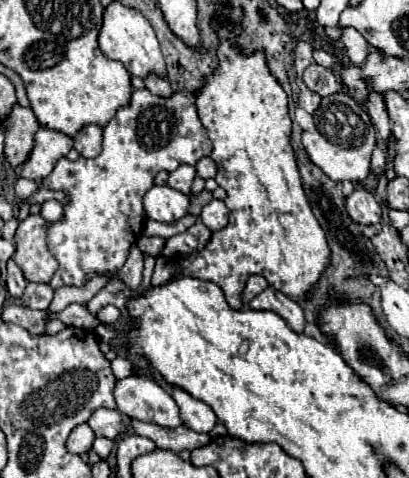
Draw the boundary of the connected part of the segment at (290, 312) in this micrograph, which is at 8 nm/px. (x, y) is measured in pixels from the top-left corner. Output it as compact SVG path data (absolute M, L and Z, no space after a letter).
M268 286L264 292L260 292L252 302L250 308L254 310L270 310L276 312L278 316L282 316L286 320L286 324L294 330L294 332L302 332L306 326L306 318L304 318L304 310L298 306L298 302L294 302L292 298L288 298L286 294L278 292L276 288Z

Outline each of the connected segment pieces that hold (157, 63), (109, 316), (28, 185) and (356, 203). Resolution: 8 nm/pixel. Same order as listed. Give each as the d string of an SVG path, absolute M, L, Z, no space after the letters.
M112 2L104 10L104 24L100 30L100 50L106 58L118 60L124 64L124 68L138 78L146 78L148 74L156 74L160 78L166 78L166 62L160 52L158 38L150 26L150 22L134 8L122 6L120 2Z
M106 306L106 308L102 308L100 314L98 314L98 320L100 320L100 324L104 324L104 326L112 326L118 318L120 318L120 310L118 310L116 306Z
M18 178L18 182L16 182L16 196L18 196L20 200L24 200L24 198L32 196L36 190L38 190L38 184L36 184L36 180Z
M360 188L360 190L354 190L352 196L346 198L346 210L350 214L350 218L356 222L356 224L362 224L362 226L370 226L370 224L378 224L382 220L382 208L380 204L376 202L376 198Z

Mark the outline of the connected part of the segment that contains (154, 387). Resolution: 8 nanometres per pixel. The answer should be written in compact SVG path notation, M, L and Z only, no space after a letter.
M146 376L118 380L114 398L118 410L132 420L152 422L164 428L176 428L182 424L174 398Z

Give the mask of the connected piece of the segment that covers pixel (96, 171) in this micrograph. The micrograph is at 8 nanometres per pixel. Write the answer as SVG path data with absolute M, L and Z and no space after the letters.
M134 90L128 106L122 106L116 116L104 128L104 148L96 158L78 158L70 162L60 158L50 176L42 180L42 186L48 190L64 190L70 196L70 204L64 206L64 220L56 222L48 230L48 250L58 260L60 268L50 280L52 288L60 286L84 286L94 274L112 274L124 266L128 250L138 240L144 226L144 208L142 198L154 186L154 176L160 170L176 170L182 164L196 166L202 156L210 156L212 142L208 130L202 126L194 102L176 92L170 98L160 98L148 90Z

